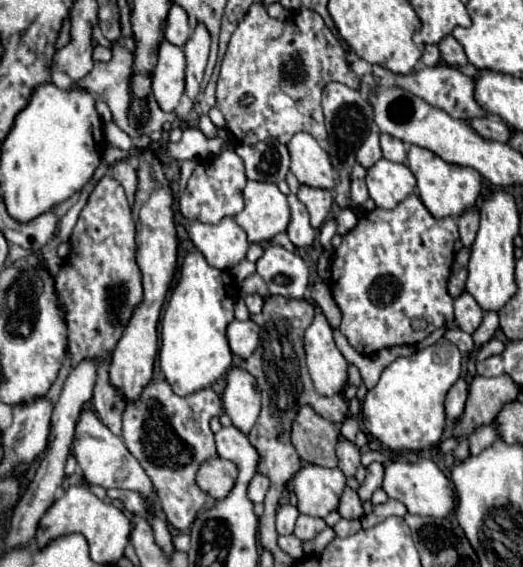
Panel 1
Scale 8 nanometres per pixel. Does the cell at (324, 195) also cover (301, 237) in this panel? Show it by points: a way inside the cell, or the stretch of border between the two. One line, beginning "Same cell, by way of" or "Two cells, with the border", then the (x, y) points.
Two cells, with the border (296, 195), (298, 200), (308, 209), (310, 224), (318, 232)

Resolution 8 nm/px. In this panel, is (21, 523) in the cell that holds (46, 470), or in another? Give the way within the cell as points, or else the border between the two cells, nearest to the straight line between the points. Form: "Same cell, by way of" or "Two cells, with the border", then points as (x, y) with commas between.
Same cell, by way of (47, 502)

